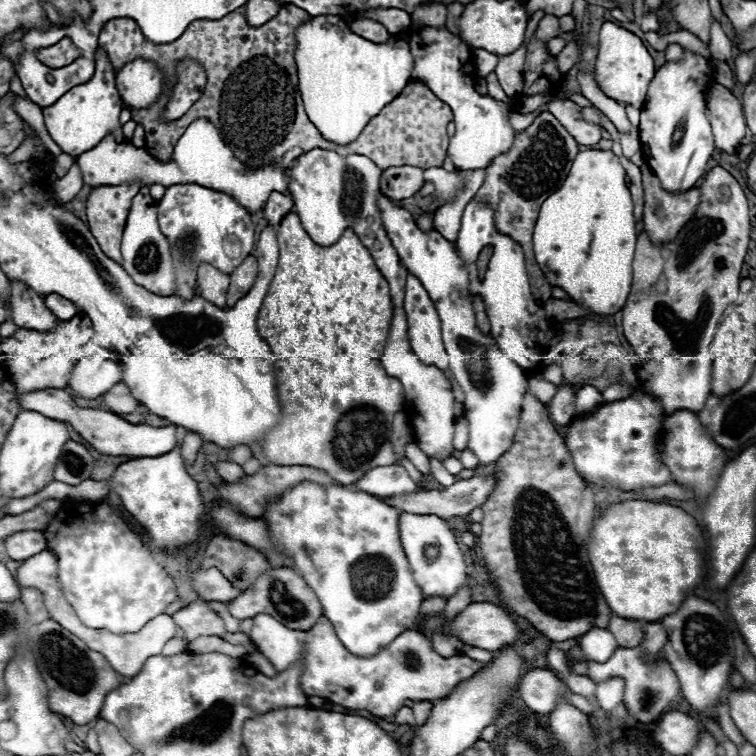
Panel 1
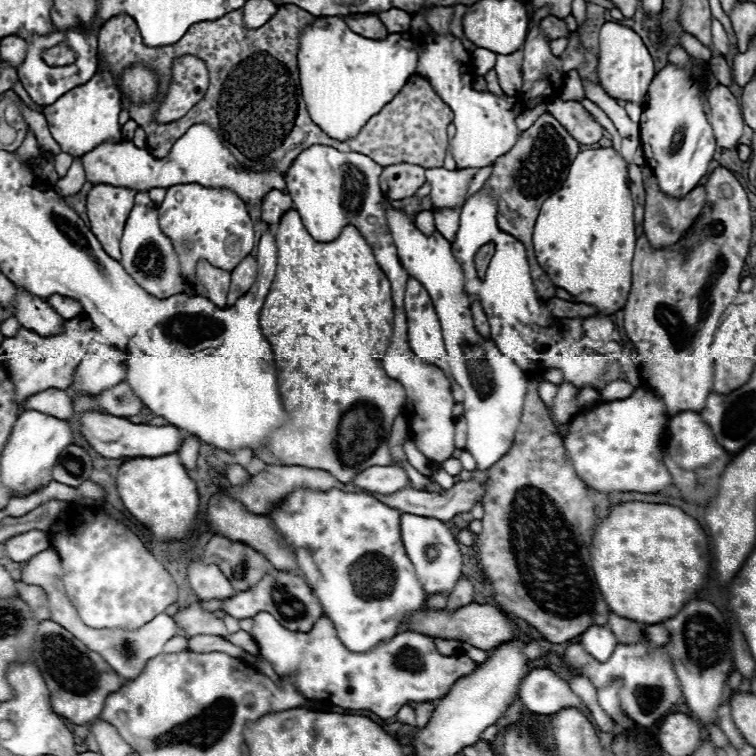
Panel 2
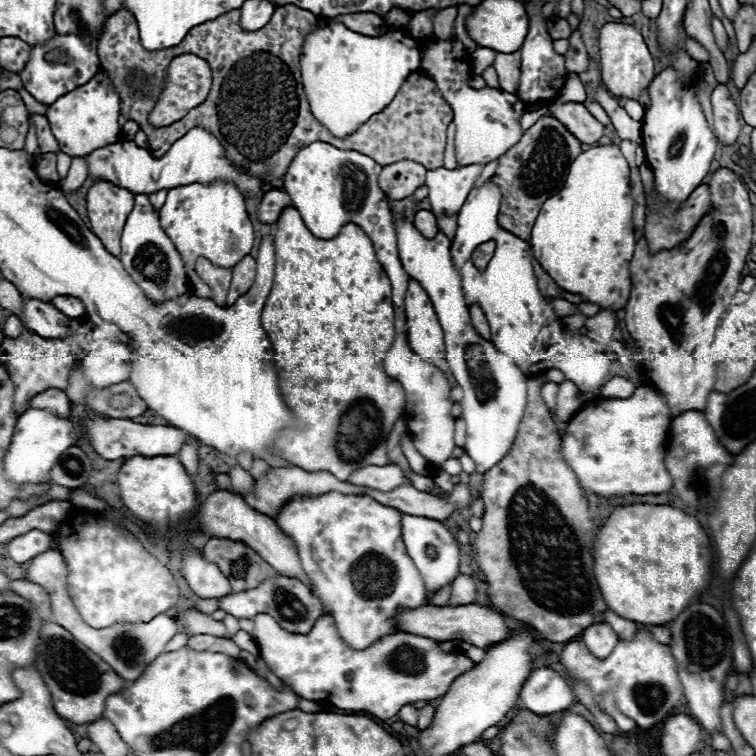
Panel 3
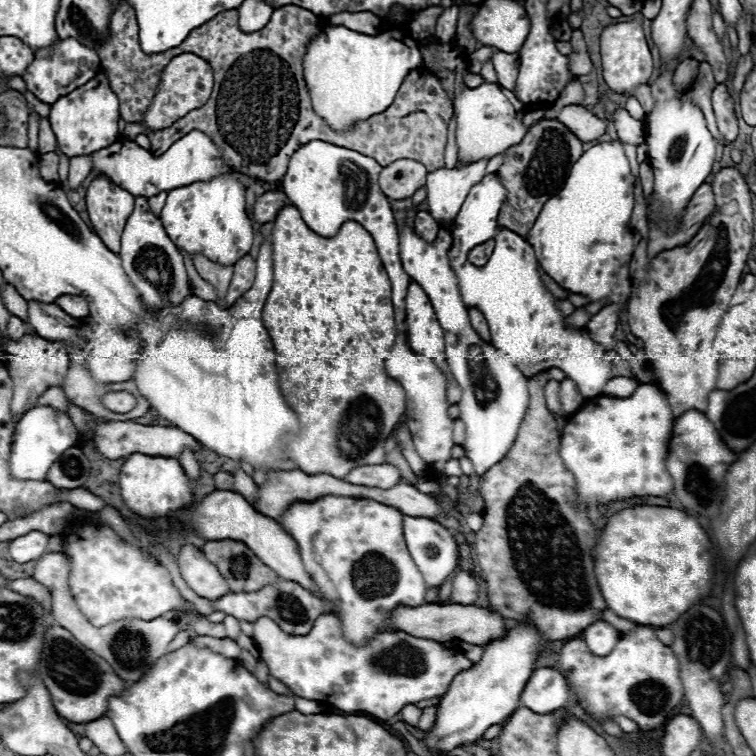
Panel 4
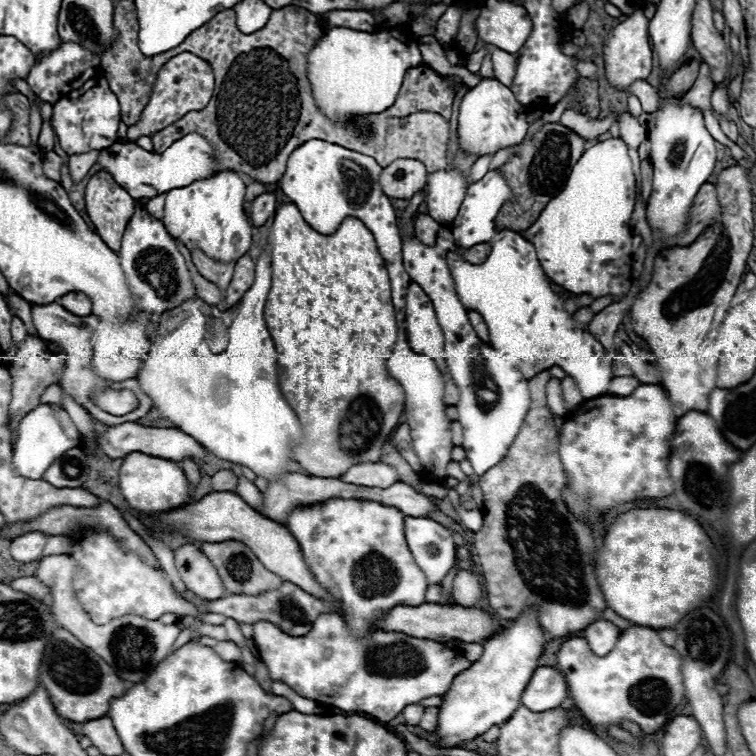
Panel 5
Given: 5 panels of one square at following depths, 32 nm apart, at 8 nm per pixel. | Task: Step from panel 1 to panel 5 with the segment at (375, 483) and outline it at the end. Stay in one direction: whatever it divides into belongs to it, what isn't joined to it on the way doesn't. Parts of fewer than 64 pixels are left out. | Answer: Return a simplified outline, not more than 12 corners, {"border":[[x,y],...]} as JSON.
{"border":[[382,462],[350,466],[340,480],[356,486],[388,488],[396,472]]}

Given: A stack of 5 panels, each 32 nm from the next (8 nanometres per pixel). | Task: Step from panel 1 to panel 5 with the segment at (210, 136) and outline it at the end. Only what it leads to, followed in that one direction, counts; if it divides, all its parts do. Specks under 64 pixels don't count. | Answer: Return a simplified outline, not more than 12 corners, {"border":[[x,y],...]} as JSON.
{"border":[[186,134],[162,154],[134,142],[98,164],[136,200],[216,174],[212,146]]}

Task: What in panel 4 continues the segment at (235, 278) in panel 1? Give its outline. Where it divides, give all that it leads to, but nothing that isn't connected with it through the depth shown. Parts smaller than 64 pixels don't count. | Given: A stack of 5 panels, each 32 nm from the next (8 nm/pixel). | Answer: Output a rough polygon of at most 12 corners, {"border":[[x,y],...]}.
{"border":[[248,254],[234,264],[226,306],[254,284],[256,262]]}

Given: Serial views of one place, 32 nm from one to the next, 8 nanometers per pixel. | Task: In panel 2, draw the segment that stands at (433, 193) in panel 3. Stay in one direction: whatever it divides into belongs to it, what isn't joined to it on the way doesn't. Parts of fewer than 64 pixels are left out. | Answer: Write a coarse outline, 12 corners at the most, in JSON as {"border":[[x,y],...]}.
{"border":[[432,168],[432,210],[458,208],[478,168]]}

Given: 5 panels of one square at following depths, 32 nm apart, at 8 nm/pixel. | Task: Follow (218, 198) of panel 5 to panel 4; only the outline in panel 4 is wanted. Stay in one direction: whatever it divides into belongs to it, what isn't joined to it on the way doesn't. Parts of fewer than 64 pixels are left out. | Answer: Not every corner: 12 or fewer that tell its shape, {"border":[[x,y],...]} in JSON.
{"border":[[232,174],[170,190],[160,220],[190,256],[252,246]]}

